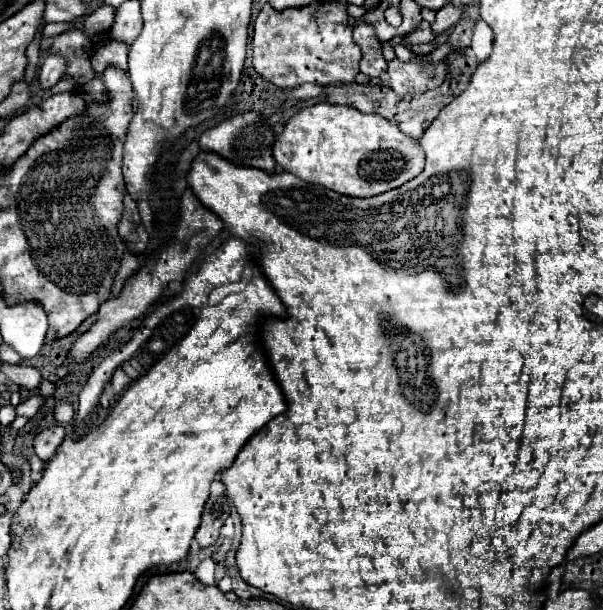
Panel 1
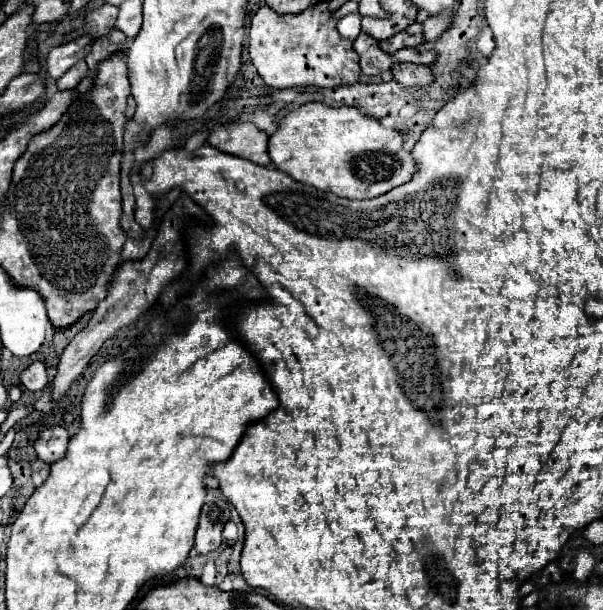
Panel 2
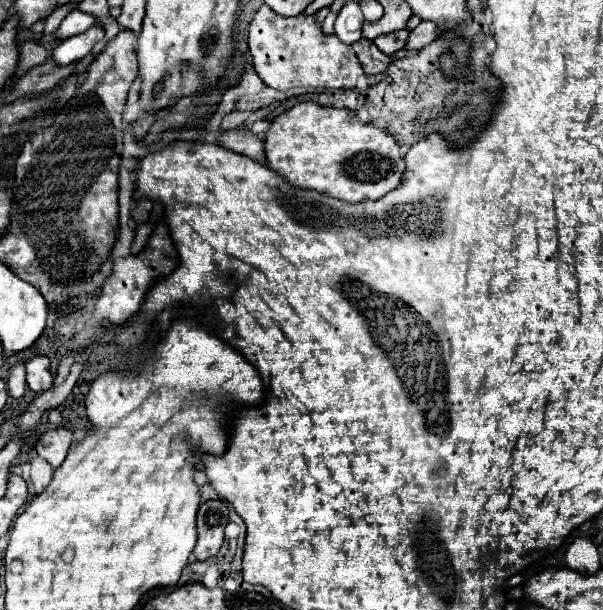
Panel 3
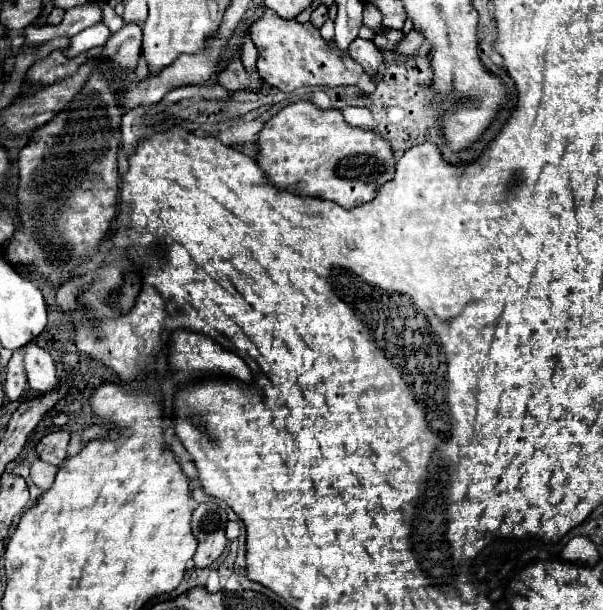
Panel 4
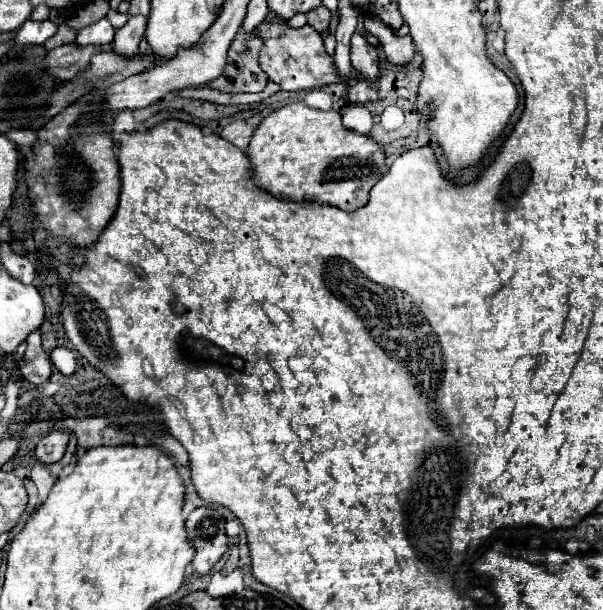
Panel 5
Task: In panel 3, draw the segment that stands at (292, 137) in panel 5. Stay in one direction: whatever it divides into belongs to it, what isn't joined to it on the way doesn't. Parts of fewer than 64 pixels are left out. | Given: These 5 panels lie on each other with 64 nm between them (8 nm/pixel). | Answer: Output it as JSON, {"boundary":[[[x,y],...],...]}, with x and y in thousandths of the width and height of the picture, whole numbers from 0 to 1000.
{"boundary":[[[494,167],[448,203],[438,230],[441,269],[481,305],[527,311],[577,334],[624,328],[643,318],[663,295],[670,256],[653,223],[580,190],[580,180]]]}

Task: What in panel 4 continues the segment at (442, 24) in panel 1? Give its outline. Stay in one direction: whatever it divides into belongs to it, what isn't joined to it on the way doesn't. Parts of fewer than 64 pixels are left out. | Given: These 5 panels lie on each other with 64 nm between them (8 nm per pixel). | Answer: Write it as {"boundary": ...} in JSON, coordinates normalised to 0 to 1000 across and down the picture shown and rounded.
{"boundary":[[[680,52],[680,56],[673,56],[673,62],[667,62],[660,72],[657,72],[657,85],[660,89],[670,89],[670,92],[687,92],[697,79],[700,79],[700,72],[703,72],[703,62],[700,62],[700,56],[693,56],[693,52]]]}

